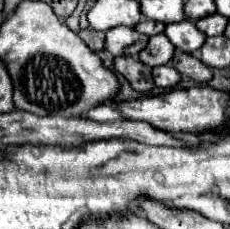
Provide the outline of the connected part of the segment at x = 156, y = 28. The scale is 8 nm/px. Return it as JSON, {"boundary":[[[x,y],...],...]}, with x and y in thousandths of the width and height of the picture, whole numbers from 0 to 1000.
{"boundary":[[[622,83],[622,92],[604,92],[604,100],[587,109],[587,127],[596,127],[604,144],[622,144],[622,153],[657,162],[657,153],[709,144],[709,127],[717,127],[717,100],[683,100],[683,92],[665,92],[665,83]]]}

